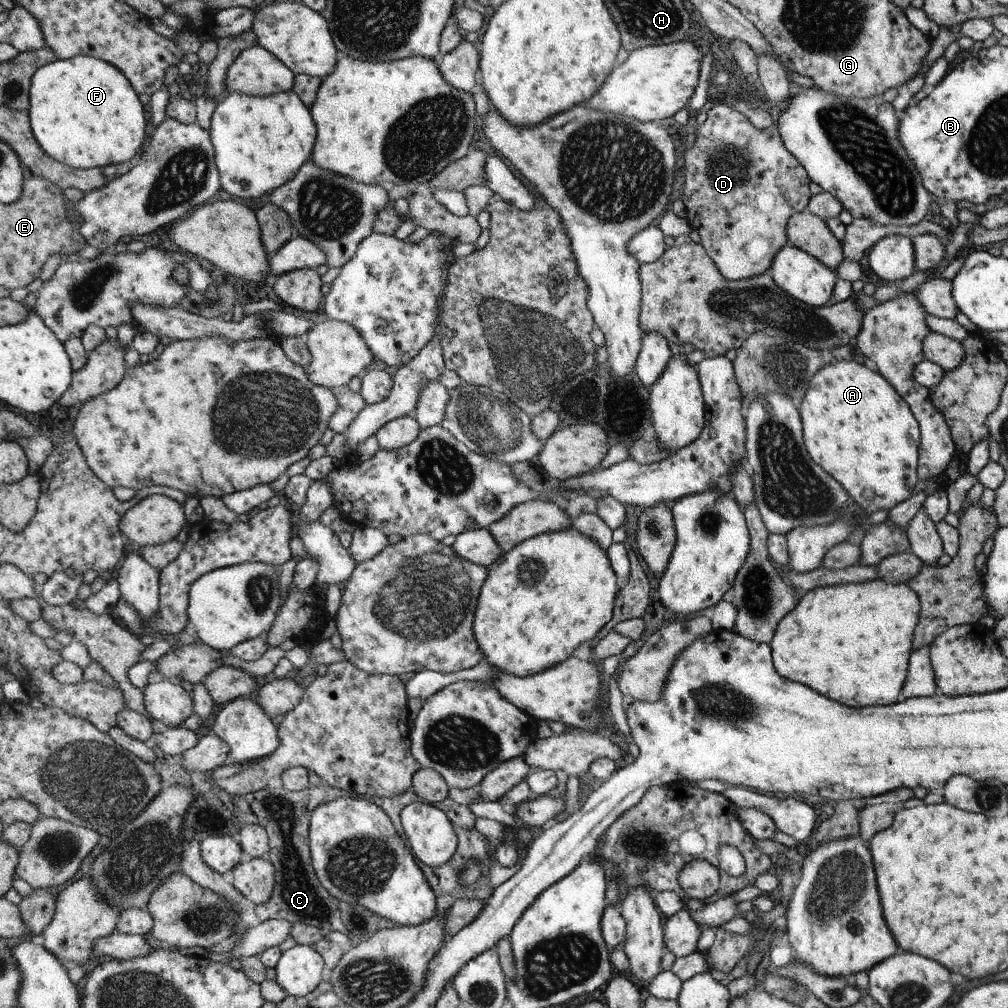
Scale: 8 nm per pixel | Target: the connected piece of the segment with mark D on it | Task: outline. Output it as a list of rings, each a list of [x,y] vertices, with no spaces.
[[[725,102],[716,104],[716,106],[707,111],[707,118],[704,123],[695,128],[695,139],[691,147],[685,152],[685,166],[683,169],[685,170],[684,188],[682,188],[684,193],[681,196],[681,200],[687,212],[684,219],[701,236],[702,245],[707,249],[707,255],[712,257],[716,266],[719,267],[719,271],[729,281],[746,280],[762,275],[770,268],[772,260],[775,260],[778,252],[788,244],[787,224],[790,223],[791,216],[806,210],[810,202],[810,196],[812,196],[807,169],[803,167],[803,164],[800,164],[799,160],[796,160],[795,155],[783,143],[782,133],[779,131],[778,124],[774,122],[769,127],[760,129],[734,107],[728,106]]]

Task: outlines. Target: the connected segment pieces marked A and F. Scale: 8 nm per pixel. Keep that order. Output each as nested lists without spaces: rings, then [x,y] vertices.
[[[857,362],[826,364],[811,378],[800,412],[803,415],[804,440],[812,460],[843,485],[858,507],[868,513],[888,512],[913,495],[920,480],[918,466],[922,430],[910,405],[880,372],[872,372]]]
[[[78,55],[41,66],[31,78],[27,110],[36,140],[48,156],[75,169],[104,168],[138,156],[146,118],[135,87],[108,61]]]

